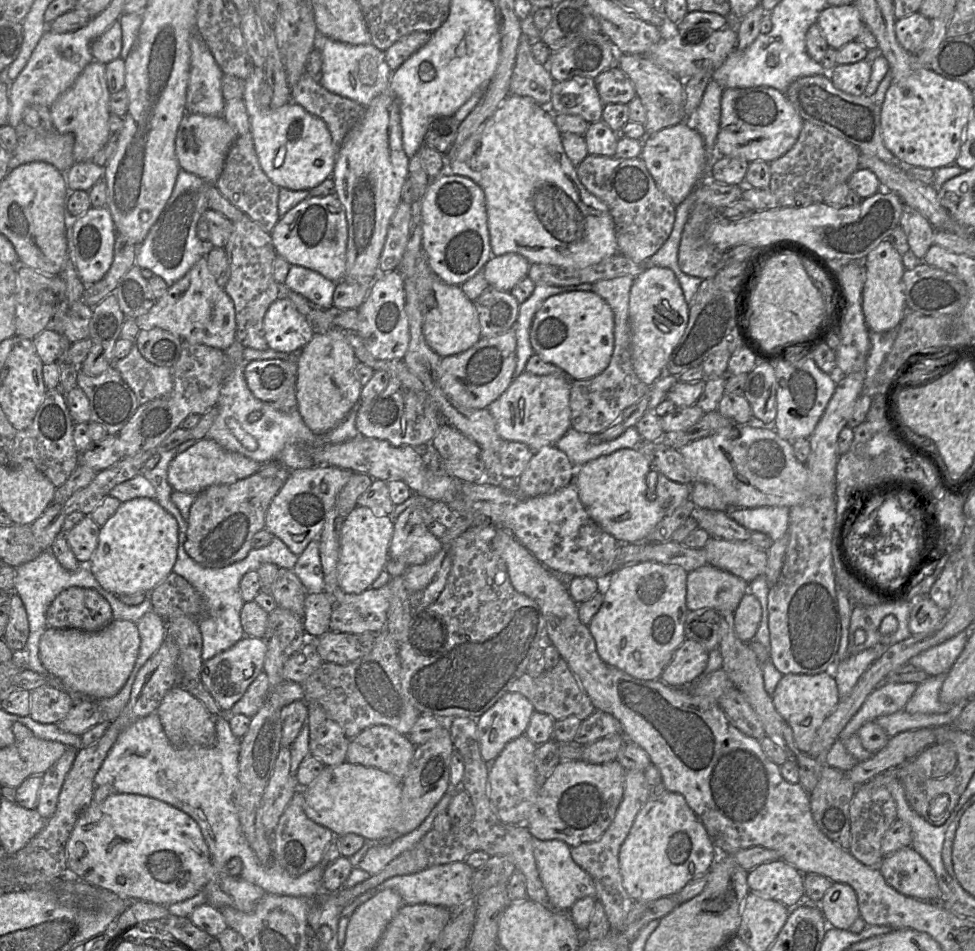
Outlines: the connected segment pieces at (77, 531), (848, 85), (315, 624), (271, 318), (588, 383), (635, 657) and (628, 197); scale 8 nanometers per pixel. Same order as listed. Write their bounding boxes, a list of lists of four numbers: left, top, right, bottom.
[[65,515,100,562],[829,60,872,95],[303,591,332,638],[263,295,315,353],[570,276,650,434],[587,561,688,679],[576,155,676,263]]

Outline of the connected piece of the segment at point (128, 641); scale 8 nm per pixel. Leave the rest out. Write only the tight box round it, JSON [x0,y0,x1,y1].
[39,619,140,699]

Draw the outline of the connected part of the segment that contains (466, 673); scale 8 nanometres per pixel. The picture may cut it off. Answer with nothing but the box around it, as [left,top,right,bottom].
[398,526,596,721]

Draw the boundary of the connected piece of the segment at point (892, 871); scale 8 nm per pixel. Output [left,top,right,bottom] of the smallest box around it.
[878,846,943,901]

